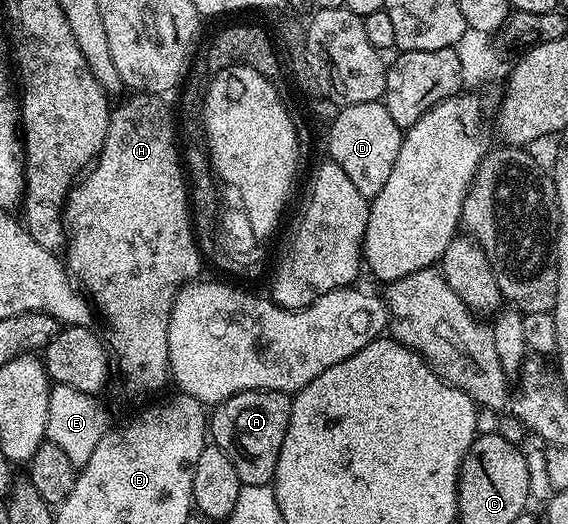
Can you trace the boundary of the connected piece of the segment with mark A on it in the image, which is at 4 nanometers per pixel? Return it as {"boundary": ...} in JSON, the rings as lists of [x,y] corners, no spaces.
{"boundary":[[[241,391],[213,408],[208,419],[208,431],[212,436],[213,446],[220,448],[230,458],[232,465],[236,465],[236,477],[240,477],[244,487],[273,484],[280,445],[284,445],[284,433],[288,433],[291,413],[292,399],[284,391]]]}

